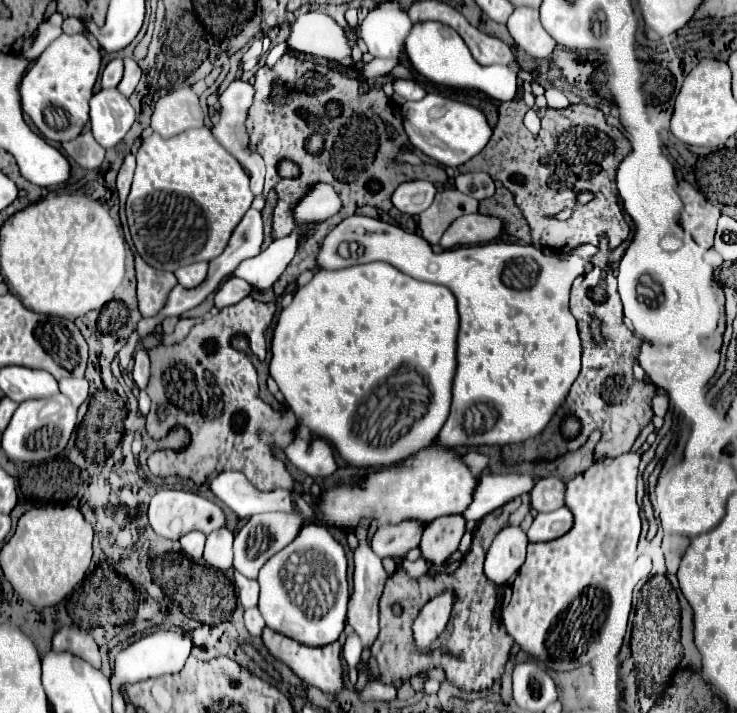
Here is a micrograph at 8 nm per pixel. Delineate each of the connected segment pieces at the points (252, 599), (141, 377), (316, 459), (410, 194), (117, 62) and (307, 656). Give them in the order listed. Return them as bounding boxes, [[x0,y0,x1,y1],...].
[[236,572,258,608],[132,346,150,400],[284,438,336,478],[392,180,436,216],[102,58,124,88],[262,628,344,692]]

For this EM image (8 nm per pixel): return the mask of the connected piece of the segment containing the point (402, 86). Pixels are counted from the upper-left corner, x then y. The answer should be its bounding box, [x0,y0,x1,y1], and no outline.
[392,80,426,100]

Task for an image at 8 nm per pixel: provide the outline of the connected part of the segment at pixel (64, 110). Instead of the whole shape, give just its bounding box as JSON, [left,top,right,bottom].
[22,34,100,142]

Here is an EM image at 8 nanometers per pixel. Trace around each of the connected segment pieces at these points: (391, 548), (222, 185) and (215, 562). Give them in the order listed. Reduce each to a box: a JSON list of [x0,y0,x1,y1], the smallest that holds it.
[[372,520,424,558],[126,126,254,272],[204,528,232,570]]

